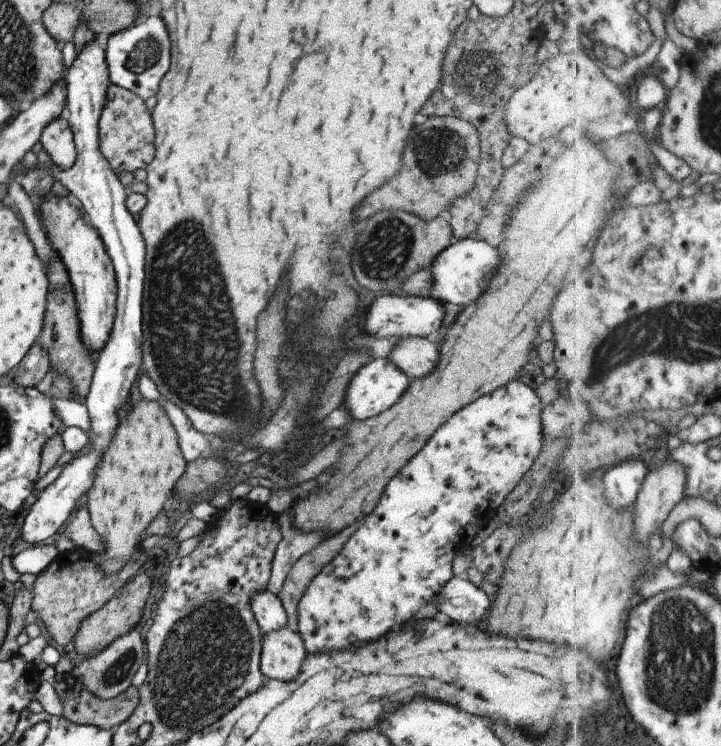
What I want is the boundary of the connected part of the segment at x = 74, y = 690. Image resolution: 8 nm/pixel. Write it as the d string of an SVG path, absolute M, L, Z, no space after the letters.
M70 673L56 676L54 684L56 692L62 699L64 711L63 715L69 721L73 720L77 724L96 725L101 729L113 729L125 720L128 720L136 710L139 703L139 687L130 685L128 690L121 692L114 698L104 700L94 696L80 681L72 677Z

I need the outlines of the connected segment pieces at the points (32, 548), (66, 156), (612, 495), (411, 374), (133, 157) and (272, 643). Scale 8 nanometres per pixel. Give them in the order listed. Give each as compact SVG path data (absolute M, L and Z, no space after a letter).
M30 545L11 549L13 567L20 573L32 573L39 576L45 572L60 554L56 545Z
M66 113L44 127L39 141L50 155L50 164L55 168L66 170L75 163L77 148Z
M630 459L606 472L607 497L619 509L632 509L650 474L644 460Z
M406 337L396 342L387 358L408 378L420 378L438 364L438 346L427 337Z
M110 84L110 86L107 88L106 96L105 96L105 105L102 109L100 118L99 118L99 147L100 152L104 155L104 158L108 161L109 167L119 176L122 172L136 172L138 168L146 168L154 158L155 155L155 128L154 123L152 120L152 115L150 110L146 107L145 100L143 98L140 98L138 95L135 95L133 92L130 92L128 89L125 89L124 87Z
M287 626L264 634L261 642L261 673L267 679L294 680L308 654L297 632Z

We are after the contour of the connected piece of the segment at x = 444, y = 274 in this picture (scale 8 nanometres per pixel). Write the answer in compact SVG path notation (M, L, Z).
M475 236L457 239L448 248L439 252L432 261L430 268L433 276L431 297L440 304L460 304L460 306L470 304L486 290L486 286L490 284L500 263L499 250L486 241Z

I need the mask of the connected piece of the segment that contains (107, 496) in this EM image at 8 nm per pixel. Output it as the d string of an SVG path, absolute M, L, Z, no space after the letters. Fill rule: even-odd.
M143 398L127 412L124 420L119 421L95 468L86 502L91 525L100 534L105 548L92 558L111 575L129 561L132 552L142 549L140 535L155 521L166 500L172 496L174 484L186 470L176 434L167 410L158 401Z

